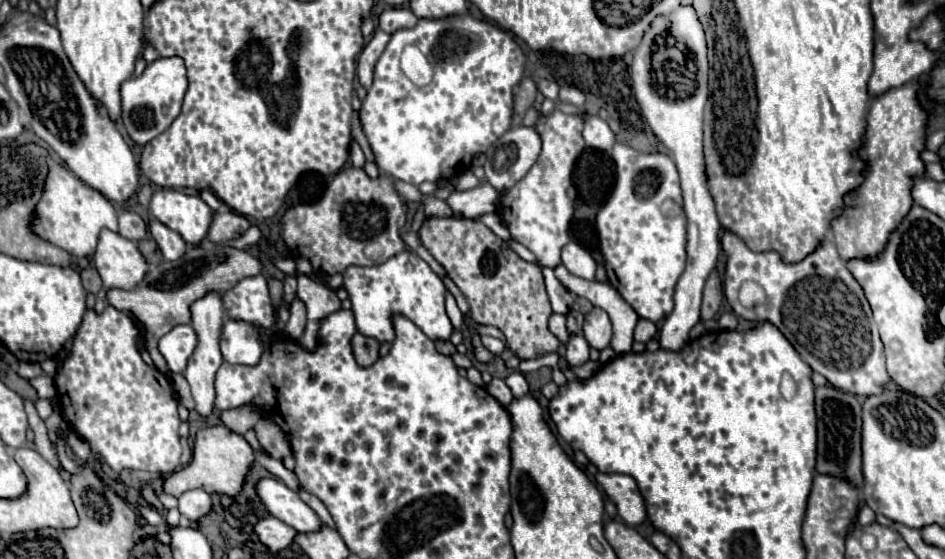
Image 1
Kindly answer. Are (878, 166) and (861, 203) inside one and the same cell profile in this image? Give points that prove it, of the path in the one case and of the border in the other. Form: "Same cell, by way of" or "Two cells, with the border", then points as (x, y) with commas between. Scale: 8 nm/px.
Same cell, by way of (868, 185)

